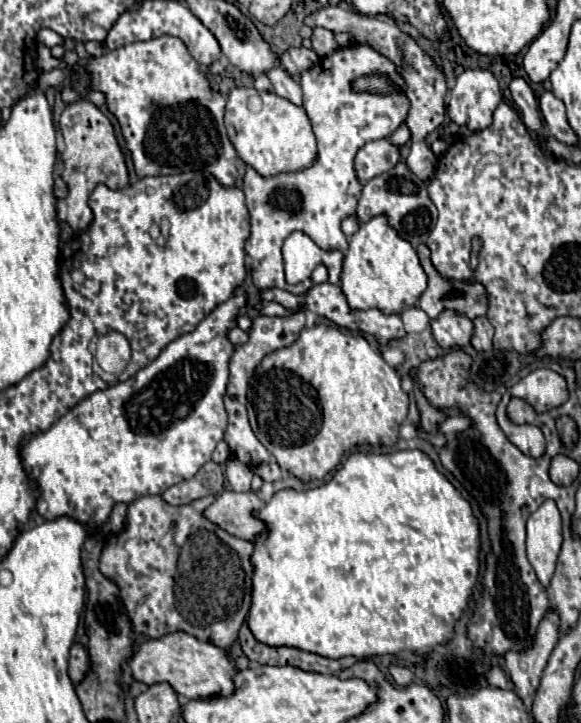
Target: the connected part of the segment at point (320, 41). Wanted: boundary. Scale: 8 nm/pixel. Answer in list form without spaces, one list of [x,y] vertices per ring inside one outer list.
[[[315,28],[313,36],[311,36],[311,42],[313,42],[313,50],[319,54],[319,58],[329,56],[339,48],[339,44],[333,38],[333,32],[325,30],[325,28]]]

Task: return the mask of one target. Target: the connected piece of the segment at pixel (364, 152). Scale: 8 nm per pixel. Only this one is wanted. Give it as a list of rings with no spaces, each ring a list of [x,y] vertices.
[[[387,138],[367,142],[355,158],[355,170],[361,182],[367,182],[387,170],[391,170],[401,160],[401,148],[391,144]]]

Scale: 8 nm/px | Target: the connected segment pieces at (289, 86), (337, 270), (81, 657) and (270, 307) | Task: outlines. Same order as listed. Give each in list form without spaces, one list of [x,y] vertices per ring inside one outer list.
[[[273,68],[273,70],[269,70],[267,76],[273,82],[273,88],[275,88],[277,96],[293,102],[295,106],[301,106],[301,102],[303,102],[301,86],[289,74],[285,74],[281,68]]]
[[[333,250],[333,252],[325,252],[323,254],[323,264],[329,270],[329,282],[339,284],[339,276],[341,276],[341,264],[343,264],[343,252]]]
[[[73,644],[71,646],[71,658],[69,658],[69,676],[73,680],[73,684],[81,682],[81,678],[85,676],[89,664],[89,656],[83,644]]]
[[[265,302],[265,304],[261,304],[259,312],[265,314],[265,316],[289,316],[289,314],[291,314],[287,308],[283,308],[283,306],[277,304],[277,302]]]

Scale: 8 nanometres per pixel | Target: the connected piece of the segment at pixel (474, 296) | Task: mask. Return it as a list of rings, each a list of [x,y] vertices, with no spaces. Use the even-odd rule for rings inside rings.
[[[420,244],[417,252],[419,252],[421,266],[425,268],[425,272],[429,276],[429,284],[419,300],[419,308],[431,320],[437,318],[443,310],[463,314],[471,320],[487,314],[489,304],[487,304],[487,292],[485,292],[483,284],[475,282],[473,278],[471,280],[443,278],[431,264],[429,248],[425,244]]]

